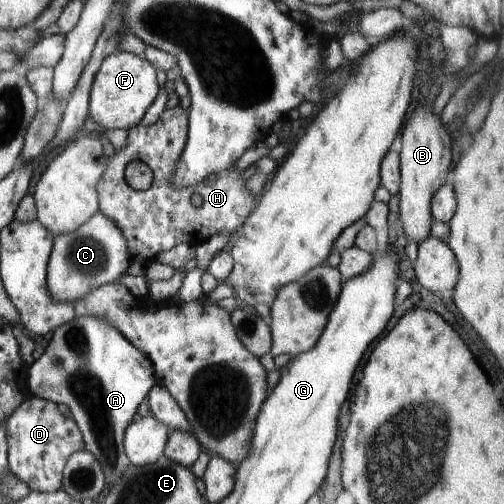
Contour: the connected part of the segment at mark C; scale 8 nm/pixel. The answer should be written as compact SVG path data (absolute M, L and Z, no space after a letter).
M96 212L76 232L62 234L54 239L48 260L48 292L54 302L74 302L90 294L104 284L113 284L121 279L130 266L130 256L124 234L114 222L101 212Z

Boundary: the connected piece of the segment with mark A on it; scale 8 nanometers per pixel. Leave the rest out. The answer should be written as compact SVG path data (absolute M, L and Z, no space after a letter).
M75 317L54 330L39 360L27 369L29 395L68 406L88 450L102 466L106 491L130 465L124 447L126 428L156 383L153 363L104 318Z

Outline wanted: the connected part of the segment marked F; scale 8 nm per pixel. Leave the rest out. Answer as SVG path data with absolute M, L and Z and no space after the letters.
M118 50L102 62L94 78L90 94L90 116L103 131L112 128L130 130L140 125L159 90L156 68L146 58L138 58L128 50Z

